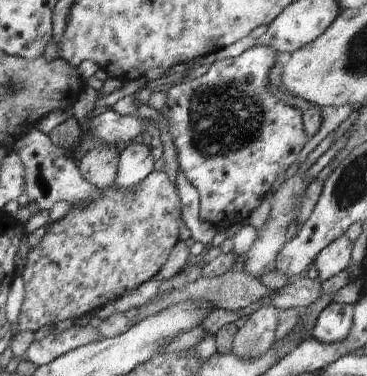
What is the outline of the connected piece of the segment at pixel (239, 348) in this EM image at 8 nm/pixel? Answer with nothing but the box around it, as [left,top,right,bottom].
[231,305,278,358]

